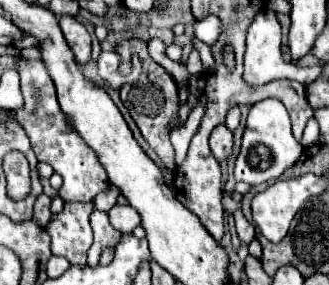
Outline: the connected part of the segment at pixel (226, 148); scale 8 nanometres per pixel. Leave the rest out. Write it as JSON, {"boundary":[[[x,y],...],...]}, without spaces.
{"boundary":[[[222,124],[220,128],[214,128],[214,132],[210,134],[210,150],[212,150],[212,156],[218,160],[218,162],[226,162],[230,156],[232,156],[232,132]]]}

